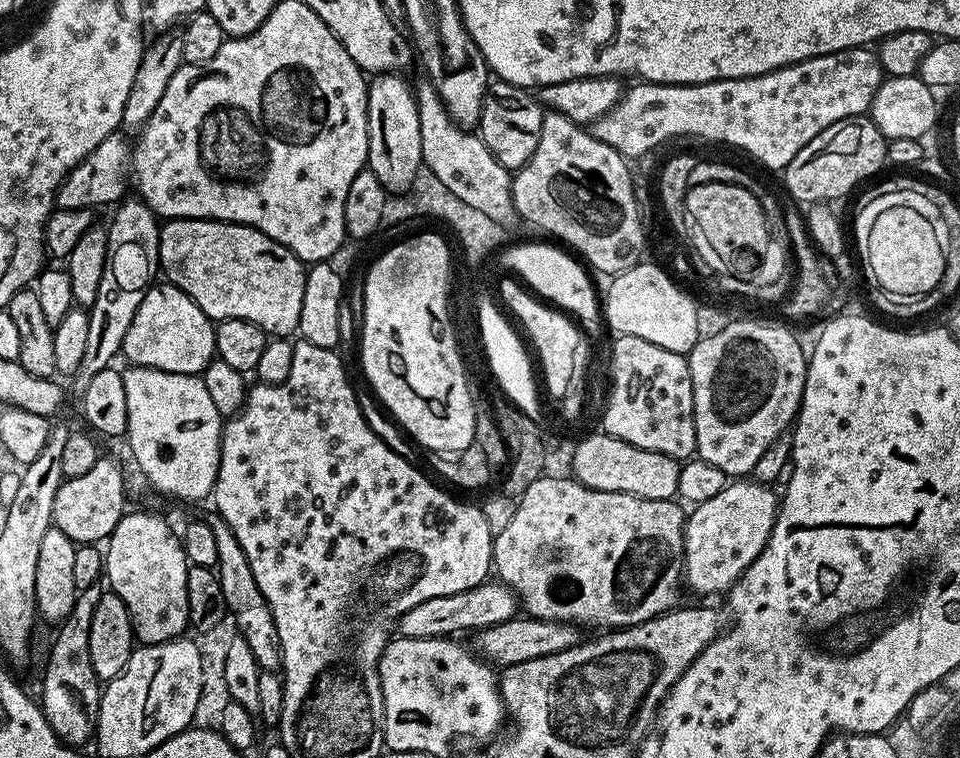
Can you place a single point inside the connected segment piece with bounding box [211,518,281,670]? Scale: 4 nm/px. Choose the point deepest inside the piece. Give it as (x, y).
(247, 607)

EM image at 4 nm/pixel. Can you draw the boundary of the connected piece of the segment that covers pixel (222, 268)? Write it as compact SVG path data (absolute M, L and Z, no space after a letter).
M165 219L160 229L160 272L167 283L173 284L178 290L182 290L208 315L213 322L221 320L245 320L254 322L262 331L272 338L288 338L300 327L302 318L302 294L306 294L306 264L299 260L290 249L274 242L266 234L262 234L256 228L249 228L246 224L229 224L226 220L170 220Z

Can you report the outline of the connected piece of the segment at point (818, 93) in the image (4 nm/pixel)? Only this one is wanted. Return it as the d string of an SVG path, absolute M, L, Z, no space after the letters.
M871 47L847 48L834 54L806 58L797 64L779 68L766 74L737 80L715 80L705 84L649 84L636 82L632 89L621 95L620 101L609 112L599 116L590 131L602 142L614 146L625 158L644 156L651 148L672 140L675 136L697 136L700 140L713 140L716 144L729 144L749 152L760 164L782 170L826 126L851 116L865 115L871 109L878 86L886 79L880 59Z

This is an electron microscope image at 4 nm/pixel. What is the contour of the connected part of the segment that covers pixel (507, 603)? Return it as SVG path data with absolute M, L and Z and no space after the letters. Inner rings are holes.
M485 582L458 594L446 594L438 598L426 598L426 602L418 602L414 610L406 610L406 614L400 616L398 632L406 638L452 638L460 634L456 632L472 634L481 628L506 622L517 615L517 612L518 597L512 589L499 582Z

